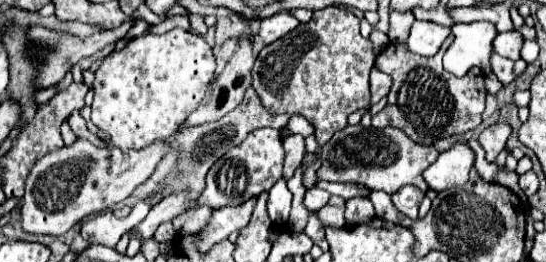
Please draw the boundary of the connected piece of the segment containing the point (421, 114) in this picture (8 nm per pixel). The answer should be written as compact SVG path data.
M452 35L444 41L440 51L432 57L422 57L406 51L402 43L390 43L378 57L376 69L392 75L394 83L388 95L388 105L372 117L374 129L398 127L410 139L420 145L432 145L434 141L450 135L462 135L474 131L482 123L484 111L484 75L482 71L468 71L464 77L456 77L442 67L442 55L452 43Z

